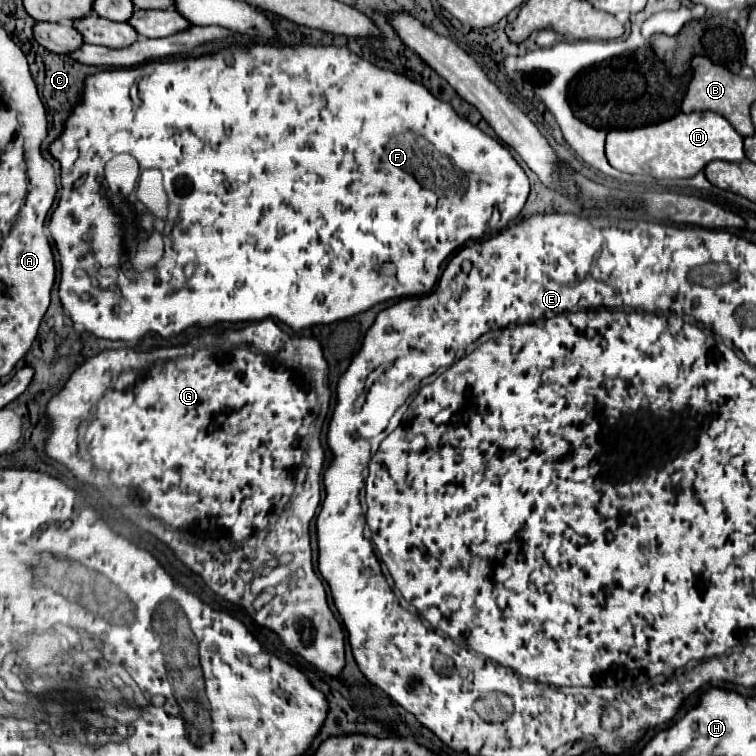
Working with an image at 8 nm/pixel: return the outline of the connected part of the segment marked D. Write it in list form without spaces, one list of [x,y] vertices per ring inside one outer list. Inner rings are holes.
[[[713,111],[701,113],[677,113],[675,117],[661,121],[657,125],[637,127],[637,129],[611,129],[607,133],[605,155],[609,163],[633,175],[651,175],[655,179],[683,179],[693,177],[705,169],[709,161],[723,159],[733,161],[731,155],[737,155],[737,161],[745,159],[743,137],[731,127],[731,123]]]

